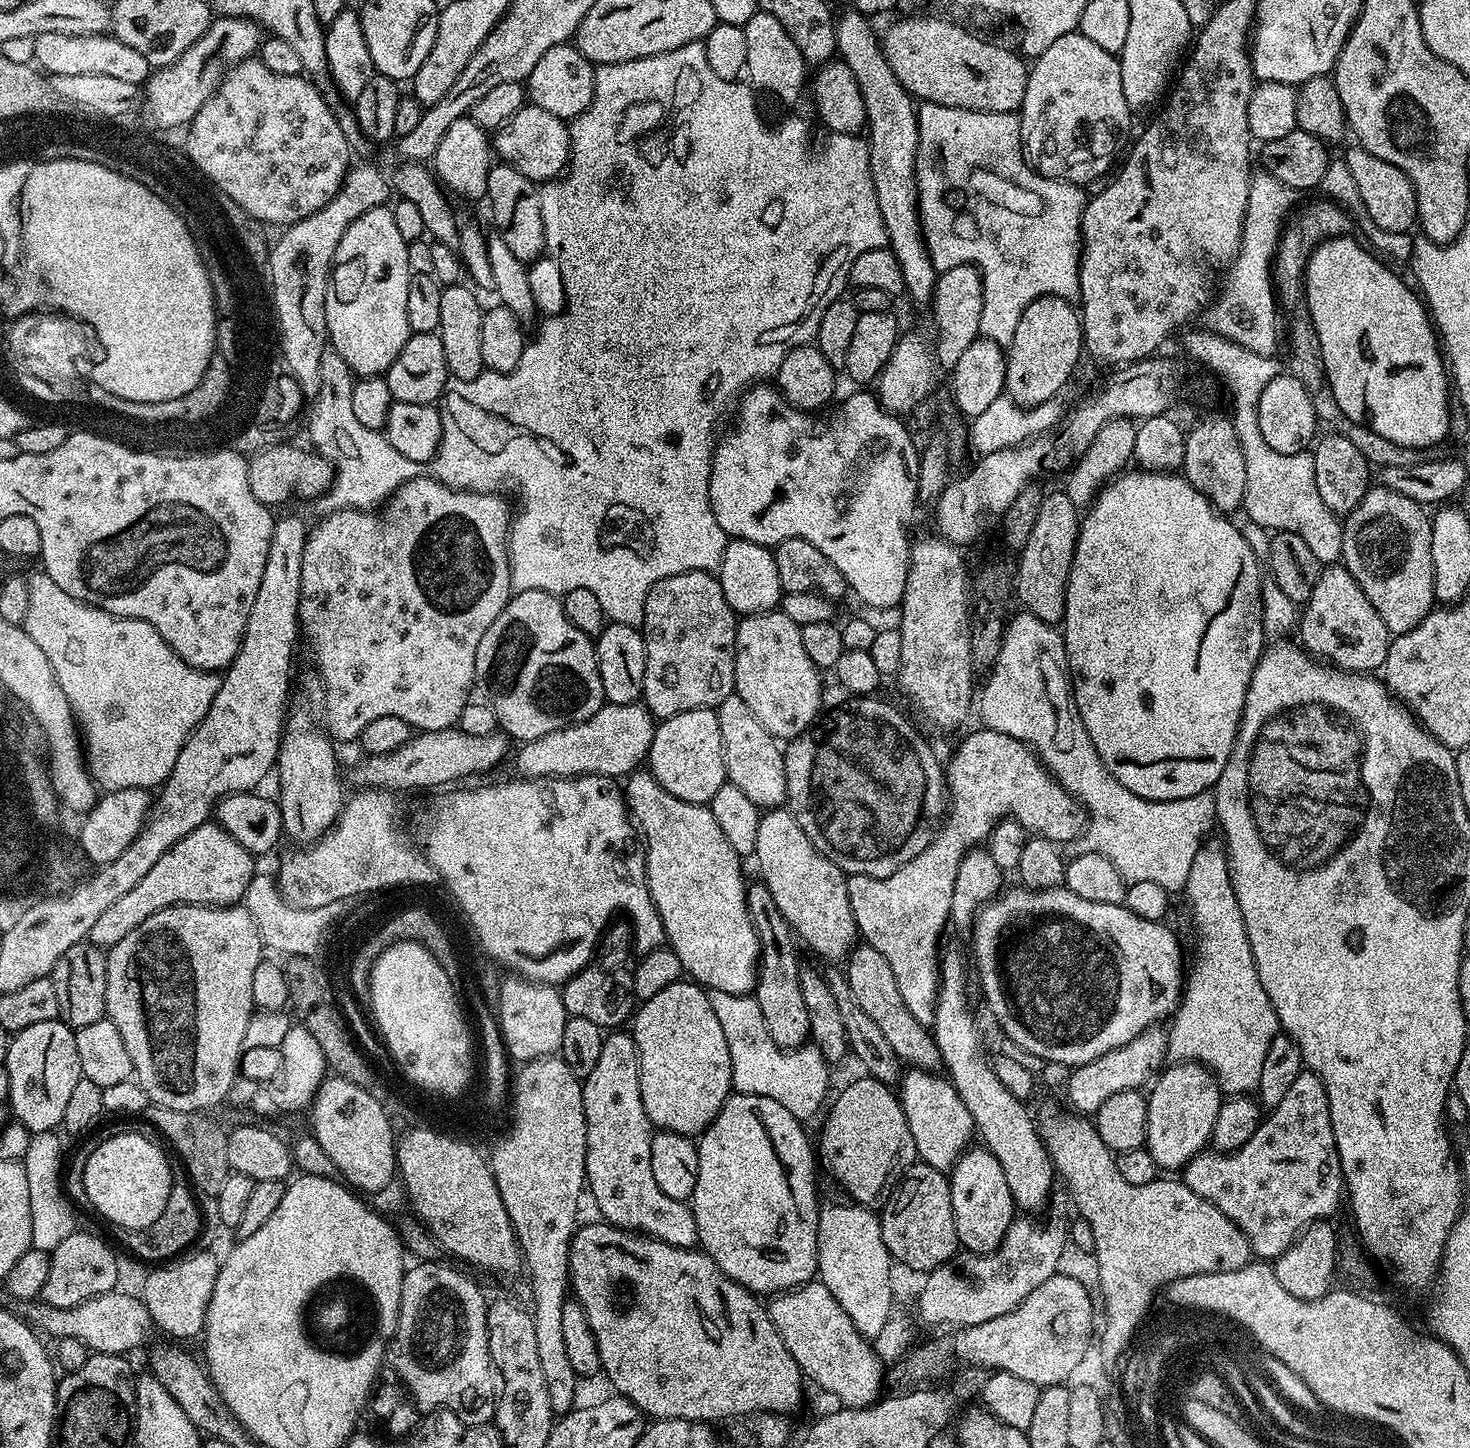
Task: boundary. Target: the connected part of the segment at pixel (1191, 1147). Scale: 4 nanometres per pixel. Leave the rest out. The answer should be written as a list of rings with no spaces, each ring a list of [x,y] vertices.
[[[1176,1062],[1168,1067],[1155,1077],[1152,1093],[1149,1091],[1146,1096],[1148,1109],[1144,1147],[1150,1158],[1154,1158],[1157,1169],[1180,1170],[1209,1147],[1222,1093],[1216,1077],[1202,1064]]]

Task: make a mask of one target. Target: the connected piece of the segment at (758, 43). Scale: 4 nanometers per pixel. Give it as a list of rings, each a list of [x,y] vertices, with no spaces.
[[[757,11],[743,26],[746,34],[746,76],[757,89],[765,88],[768,92],[773,92],[780,100],[792,104],[800,95],[806,92],[806,76],[804,80],[804,68],[806,61],[802,50],[794,46],[794,38],[786,34],[786,26],[774,18],[774,14],[766,14]]]

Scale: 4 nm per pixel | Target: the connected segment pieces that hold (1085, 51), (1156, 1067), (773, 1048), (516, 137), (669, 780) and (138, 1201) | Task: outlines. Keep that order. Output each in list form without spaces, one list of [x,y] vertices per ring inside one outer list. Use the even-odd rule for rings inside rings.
[[[1079,30],[1062,34],[1058,42],[1050,42],[1041,56],[1031,61],[1026,82],[1026,98],[1019,110],[1020,143],[1029,164],[1050,180],[1088,186],[1112,164],[1120,143],[1132,128],[1134,112],[1122,92],[1122,70],[1119,59],[1102,46],[1090,42]]]
[[[1160,1026],[1147,1028],[1138,1038],[1126,1042],[1126,1046],[1102,1054],[1094,1062],[1073,1067],[1066,1085],[1067,1107],[1077,1114],[1094,1114],[1110,1094],[1143,1089],[1143,1084],[1147,1085],[1161,1071],[1168,1055],[1168,1032],[1162,1029]]]
[[[712,990],[708,992],[708,997],[710,1006],[714,1006],[714,1014],[718,1014],[722,1034],[726,1034],[726,1042],[730,1046],[732,1087],[736,1092],[774,1098],[774,1102],[786,1106],[786,1110],[790,1110],[790,1114],[797,1116],[801,1122],[808,1122],[820,1107],[825,1107],[829,1099],[830,1065],[815,1046],[778,1047],[766,1030],[762,1010],[758,1010],[755,995],[739,996]]]
[[[531,102],[507,120],[494,132],[494,152],[503,163],[517,168],[526,178],[537,182],[557,179],[567,169],[572,154],[572,139],[568,133],[569,125],[559,120],[550,110]]]
[[[710,708],[686,710],[674,714],[669,720],[660,720],[656,725],[656,733],[650,742],[646,761],[647,771],[651,772],[662,790],[674,794],[674,798],[682,798],[682,802],[707,805],[714,798],[714,794],[718,794],[718,786],[726,783],[722,734],[719,733],[716,715]]]
[[[120,1132],[109,1140],[104,1140],[88,1156],[84,1164],[84,1192],[88,1200],[109,1220],[117,1224],[117,1229],[131,1230],[150,1226],[166,1210],[166,1202],[174,1190],[174,1168],[168,1165],[164,1152],[152,1140],[147,1140],[140,1132]]]

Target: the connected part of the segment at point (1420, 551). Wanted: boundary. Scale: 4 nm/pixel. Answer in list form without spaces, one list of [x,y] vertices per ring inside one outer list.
[[[1383,486],[1369,487],[1366,498],[1343,521],[1341,557],[1344,567],[1350,570],[1352,577],[1362,586],[1362,594],[1370,598],[1370,606],[1378,610],[1378,618],[1386,622],[1389,633],[1399,634],[1414,630],[1428,617],[1437,603],[1434,594],[1434,570],[1430,558],[1430,538],[1432,522],[1425,505],[1414,502],[1402,494]]]

